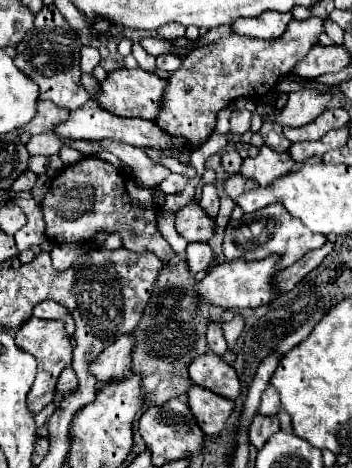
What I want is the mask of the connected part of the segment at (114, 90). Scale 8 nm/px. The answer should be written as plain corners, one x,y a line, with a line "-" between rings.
115,69
101,83
101,93
97,101
119,117
141,117
141,119
157,119
161,113
161,101
167,89
167,81
157,77
155,73
143,69

